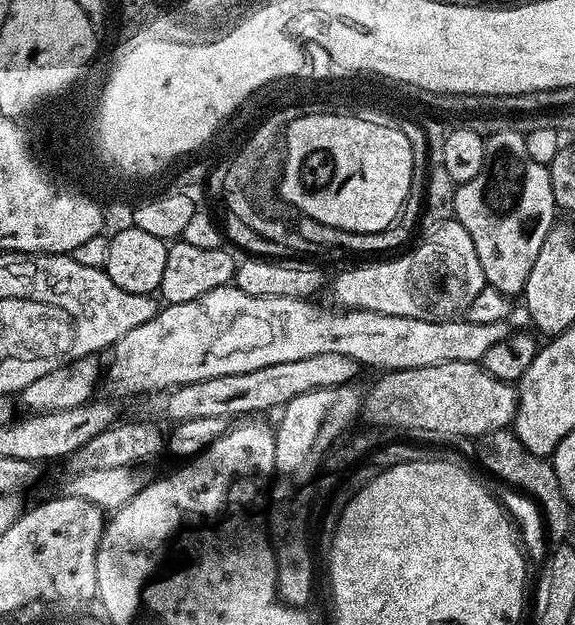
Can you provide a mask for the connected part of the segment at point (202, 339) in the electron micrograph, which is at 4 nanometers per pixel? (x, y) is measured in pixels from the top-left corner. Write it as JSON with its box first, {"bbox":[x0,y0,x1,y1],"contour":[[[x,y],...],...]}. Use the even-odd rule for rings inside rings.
{"bbox":[102,285,510,396],"contour":[[[235,285],[210,289],[194,301],[161,306],[150,321],[142,321],[130,329],[126,337],[112,344],[102,371],[102,391],[105,396],[159,393],[181,383],[206,381],[210,377],[226,377],[230,373],[250,373],[250,369],[266,369],[266,365],[282,365],[282,361],[302,361],[302,357],[318,357],[318,353],[342,353],[354,362],[368,367],[381,367],[381,372],[422,369],[443,363],[479,363],[493,345],[510,334],[507,322],[483,324],[457,317],[443,321],[422,321],[414,317],[394,317],[390,313],[349,311],[315,307],[308,299],[294,297],[250,297]]]}

